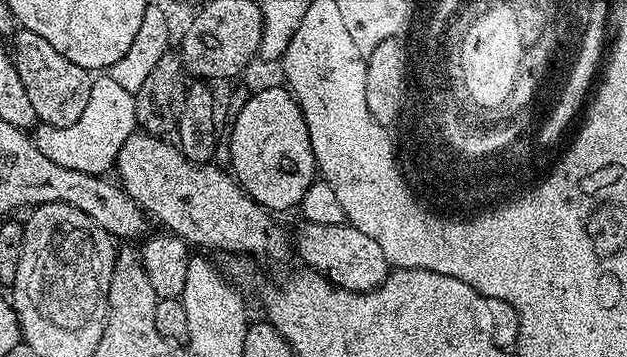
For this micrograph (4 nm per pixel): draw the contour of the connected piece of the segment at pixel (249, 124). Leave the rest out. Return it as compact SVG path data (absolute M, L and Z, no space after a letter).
M267 86L256 94L252 93L245 108L237 112L229 126L230 173L246 194L268 212L298 207L305 192L317 178L305 116L290 89L280 86Z

